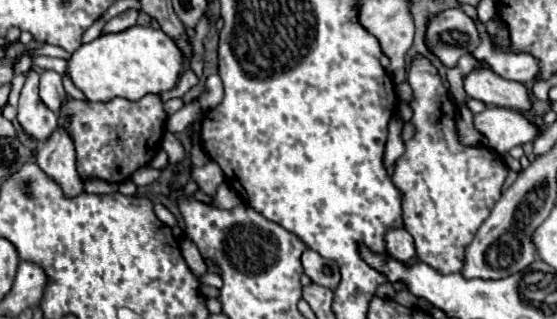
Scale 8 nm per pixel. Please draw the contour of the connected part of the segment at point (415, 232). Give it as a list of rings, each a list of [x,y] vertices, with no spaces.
[[[416,57],[408,69],[408,83],[414,91],[414,101],[410,103],[414,117],[412,125],[416,127],[416,135],[406,143],[404,155],[396,161],[394,183],[402,191],[402,219],[404,229],[414,237],[418,261],[428,263],[438,273],[460,273],[464,265],[464,249],[474,239],[478,227],[490,215],[492,207],[500,199],[502,183],[508,175],[506,163],[488,147],[462,147],[456,135],[456,105],[448,97],[448,89],[442,85],[436,67],[424,59]]]

